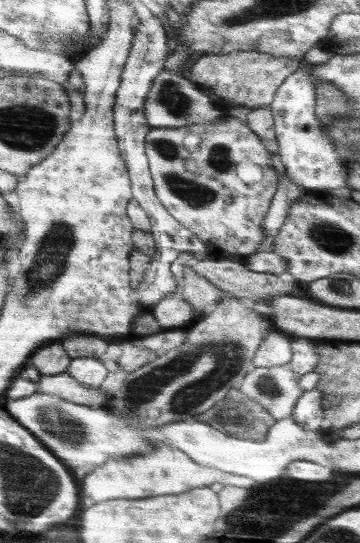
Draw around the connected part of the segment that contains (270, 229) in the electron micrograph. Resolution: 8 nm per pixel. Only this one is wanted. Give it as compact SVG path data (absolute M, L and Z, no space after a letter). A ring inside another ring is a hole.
M286 173L286 177L277 183L277 189L264 218L264 235L266 237L275 237L278 234L290 205L294 203L294 200L300 200L300 196L308 191L304 187L298 187Z

